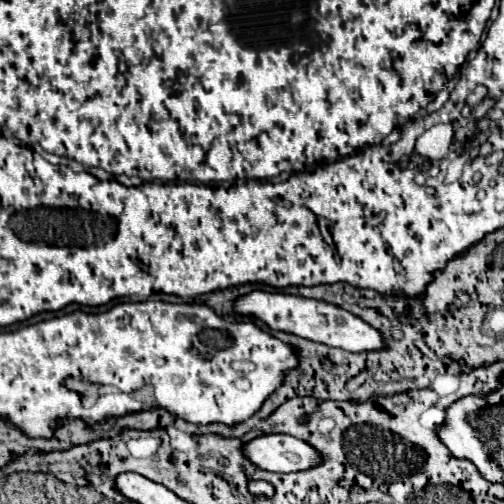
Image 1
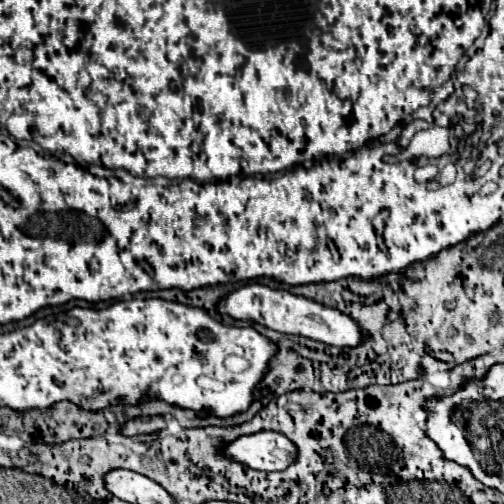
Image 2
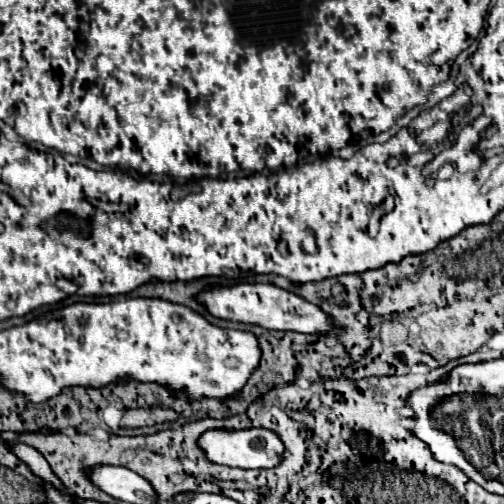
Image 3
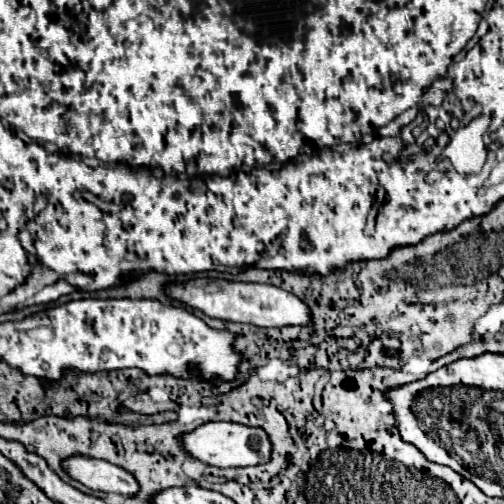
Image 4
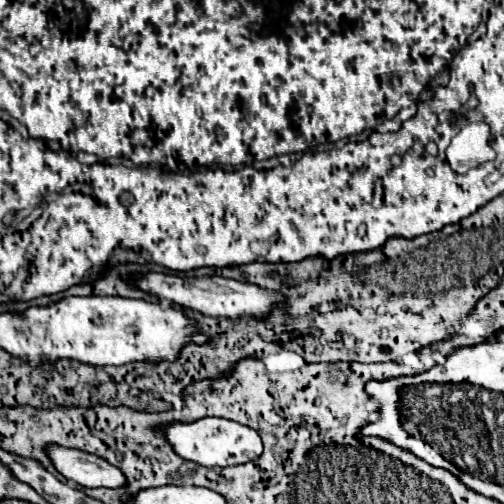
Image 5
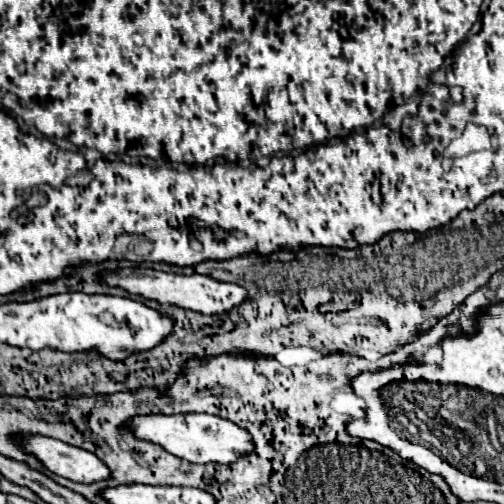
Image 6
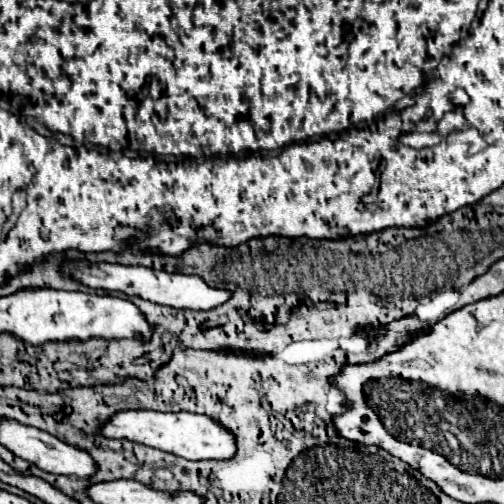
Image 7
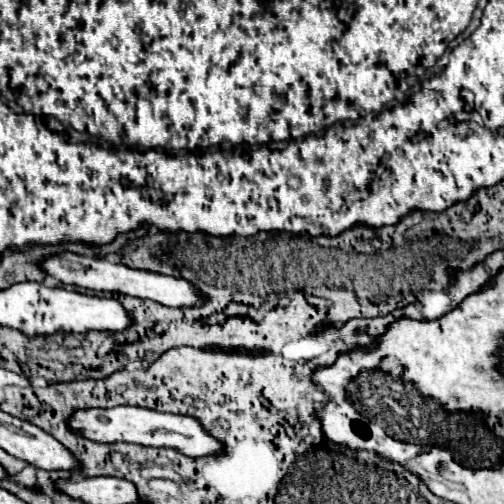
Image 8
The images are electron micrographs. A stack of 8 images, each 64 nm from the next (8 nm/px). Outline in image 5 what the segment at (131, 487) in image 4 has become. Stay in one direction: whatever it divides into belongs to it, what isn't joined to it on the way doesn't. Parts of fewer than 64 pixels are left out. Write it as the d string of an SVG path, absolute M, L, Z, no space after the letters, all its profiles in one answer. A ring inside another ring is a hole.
M50 446L48 454L60 474L64 474L70 482L84 486L84 488L124 488L128 486L126 476L116 466L108 464L104 458L62 448L62 446Z

